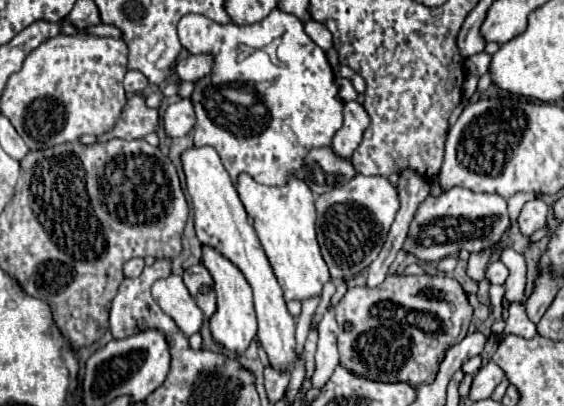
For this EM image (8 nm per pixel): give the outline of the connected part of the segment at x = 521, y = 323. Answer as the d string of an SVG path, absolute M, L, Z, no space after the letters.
M511 305L509 307L509 316L503 333L493 333L491 341L501 343L507 335L519 335L523 339L533 339L537 335L537 327L529 321L525 307L523 305Z

